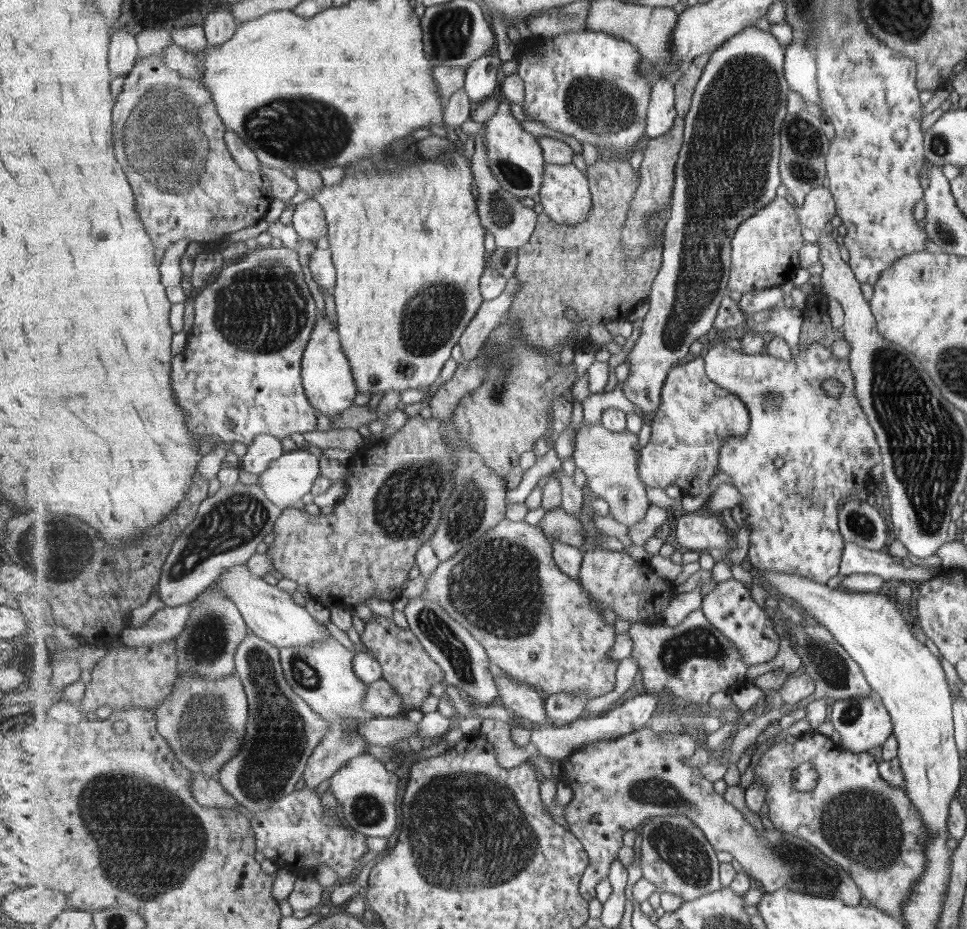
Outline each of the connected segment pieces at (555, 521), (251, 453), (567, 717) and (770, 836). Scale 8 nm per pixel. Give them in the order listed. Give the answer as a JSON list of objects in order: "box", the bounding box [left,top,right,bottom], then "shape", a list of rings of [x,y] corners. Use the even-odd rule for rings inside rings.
[{"box":[539,507,587,548],"shape":[[[562,507],[547,511],[539,525],[551,542],[561,541],[577,548],[587,540],[579,518]]]},{"box":[241,433,283,473],"shape":[[[263,433],[255,437],[242,456],[241,468],[250,473],[264,473],[283,454],[283,442],[275,435]]]},{"box":[545,692,591,724],"shape":[[[569,692],[553,694],[545,703],[549,723],[571,724],[575,720],[585,717],[585,704],[591,698],[587,696],[575,696]]]},{"box":[559,726,863,906],"shape":[[[645,726],[642,730],[615,738],[615,740],[585,744],[585,747],[560,761],[559,779],[572,789],[573,794],[571,802],[565,806],[564,818],[568,823],[568,829],[581,840],[590,859],[590,866],[587,867],[581,881],[581,894],[589,902],[597,898],[597,886],[601,884],[601,880],[609,878],[611,867],[619,858],[621,846],[624,846],[623,834],[625,832],[638,831],[647,820],[657,816],[685,814],[687,818],[691,818],[695,824],[701,826],[715,850],[729,852],[740,863],[743,870],[754,880],[760,881],[764,892],[771,894],[771,892],[789,888],[795,892],[843,900],[851,906],[859,905],[863,897],[861,888],[851,874],[834,859],[826,856],[822,850],[819,850],[819,847],[807,842],[807,839],[799,838],[799,835],[781,832],[777,828],[766,831],[753,828],[738,807],[725,802],[723,795],[715,792],[713,783],[703,777],[697,766],[685,764],[685,758],[691,758],[699,746],[695,739],[691,735],[691,730],[682,734],[661,734],[661,732],[657,734]]]}]

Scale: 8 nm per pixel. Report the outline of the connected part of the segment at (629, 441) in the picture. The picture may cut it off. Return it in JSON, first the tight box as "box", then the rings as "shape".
{"box":[572,421,651,528],"shape":[[[600,421],[593,424],[583,422],[575,434],[575,452],[572,457],[586,477],[590,490],[597,497],[605,499],[610,504],[610,512],[615,520],[628,528],[645,518],[651,507],[645,491],[647,484],[641,480],[639,457],[643,448],[638,444],[638,434],[628,430],[611,432]]]}

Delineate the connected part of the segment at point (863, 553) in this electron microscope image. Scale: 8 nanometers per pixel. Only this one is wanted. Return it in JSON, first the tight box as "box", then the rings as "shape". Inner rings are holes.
{"box":[840,542,938,583],"shape":[[[853,542],[846,543],[840,564],[840,575],[849,577],[858,573],[877,574],[885,581],[901,579],[902,581],[913,580],[920,583],[931,579],[938,572],[925,565],[917,566],[915,564],[913,567],[905,568],[899,560],[889,555],[885,550],[873,553]]]}

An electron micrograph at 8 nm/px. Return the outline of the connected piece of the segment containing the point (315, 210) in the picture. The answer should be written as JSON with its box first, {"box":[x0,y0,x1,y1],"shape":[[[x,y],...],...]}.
{"box":[292,199,329,243],"shape":[[[315,199],[295,204],[292,228],[299,240],[315,243],[329,233],[329,222],[323,205]]]}

